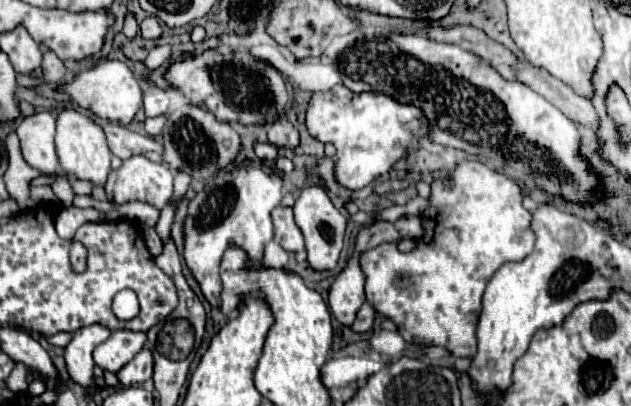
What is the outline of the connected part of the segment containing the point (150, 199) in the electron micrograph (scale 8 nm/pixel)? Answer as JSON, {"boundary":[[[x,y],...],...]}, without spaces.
{"boundary":[[[133,155],[123,161],[119,169],[113,169],[109,173],[109,179],[105,183],[107,197],[115,203],[127,203],[127,201],[140,201],[149,203],[161,210],[173,195],[173,173],[167,165],[151,163],[143,155]]]}

